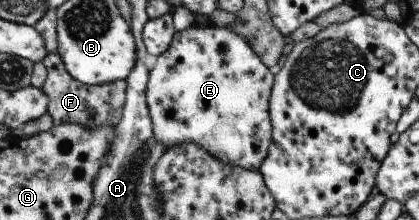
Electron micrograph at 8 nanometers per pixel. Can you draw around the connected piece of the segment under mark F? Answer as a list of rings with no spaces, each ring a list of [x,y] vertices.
[[[48,53],[42,62],[48,72],[41,89],[48,97],[48,112],[55,126],[77,124],[84,128],[95,128],[107,124],[115,127],[120,122],[126,98],[125,80],[88,86],[69,75],[58,53]]]

